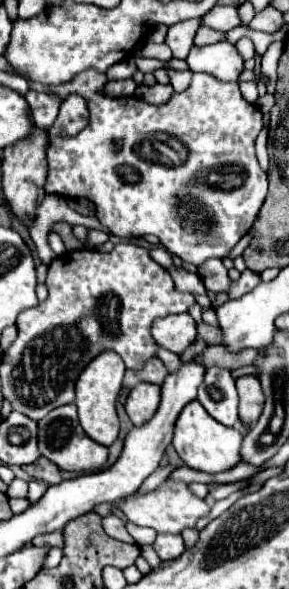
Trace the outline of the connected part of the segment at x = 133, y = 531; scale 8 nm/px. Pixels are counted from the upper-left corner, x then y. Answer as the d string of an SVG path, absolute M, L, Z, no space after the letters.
M126 522L126 530L128 534L136 540L138 546L146 546L146 544L152 544L156 540L156 530L150 530L150 528L142 528L142 526L136 526L132 522Z

